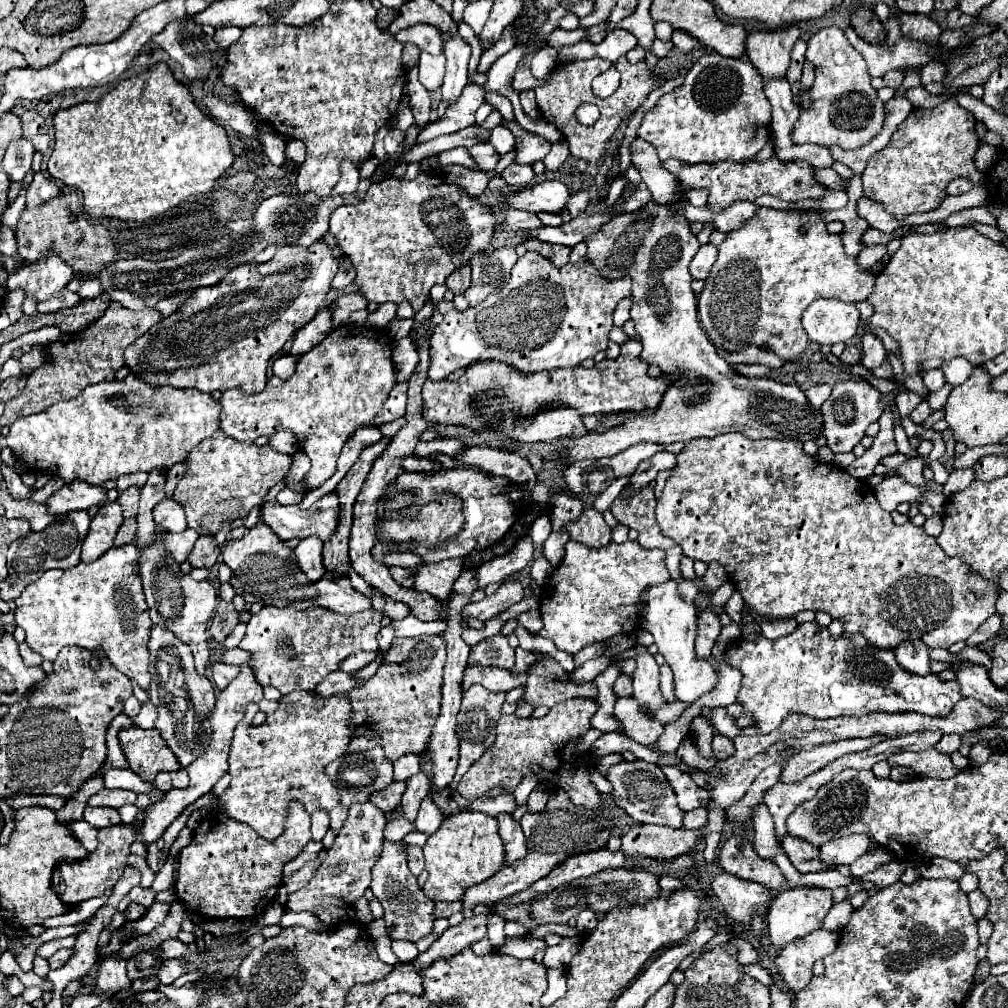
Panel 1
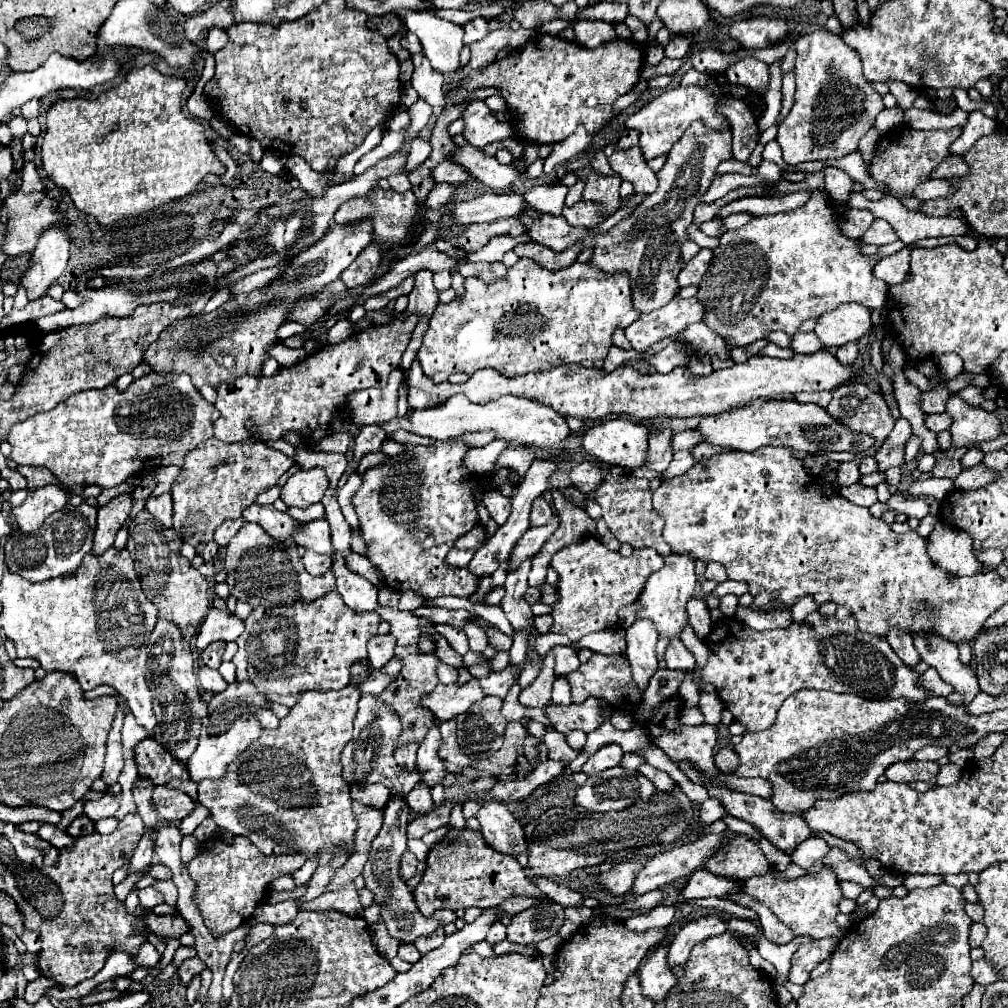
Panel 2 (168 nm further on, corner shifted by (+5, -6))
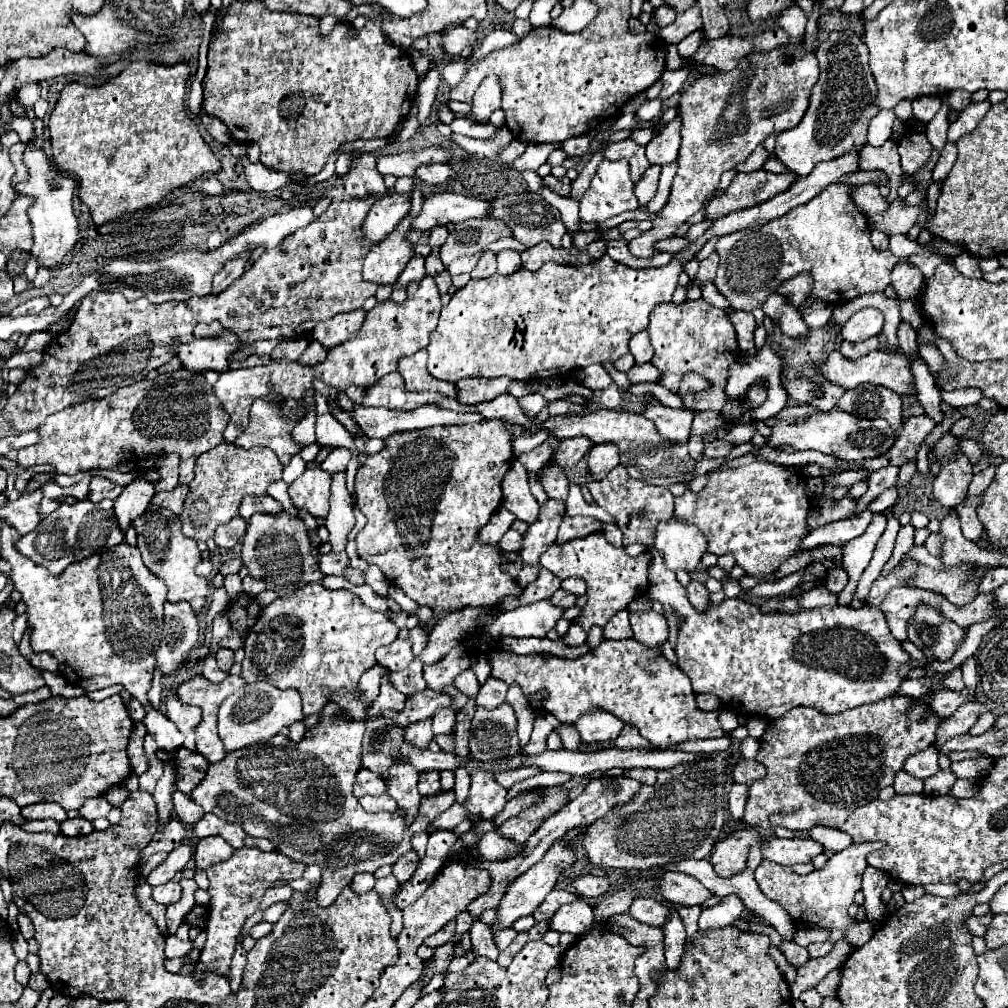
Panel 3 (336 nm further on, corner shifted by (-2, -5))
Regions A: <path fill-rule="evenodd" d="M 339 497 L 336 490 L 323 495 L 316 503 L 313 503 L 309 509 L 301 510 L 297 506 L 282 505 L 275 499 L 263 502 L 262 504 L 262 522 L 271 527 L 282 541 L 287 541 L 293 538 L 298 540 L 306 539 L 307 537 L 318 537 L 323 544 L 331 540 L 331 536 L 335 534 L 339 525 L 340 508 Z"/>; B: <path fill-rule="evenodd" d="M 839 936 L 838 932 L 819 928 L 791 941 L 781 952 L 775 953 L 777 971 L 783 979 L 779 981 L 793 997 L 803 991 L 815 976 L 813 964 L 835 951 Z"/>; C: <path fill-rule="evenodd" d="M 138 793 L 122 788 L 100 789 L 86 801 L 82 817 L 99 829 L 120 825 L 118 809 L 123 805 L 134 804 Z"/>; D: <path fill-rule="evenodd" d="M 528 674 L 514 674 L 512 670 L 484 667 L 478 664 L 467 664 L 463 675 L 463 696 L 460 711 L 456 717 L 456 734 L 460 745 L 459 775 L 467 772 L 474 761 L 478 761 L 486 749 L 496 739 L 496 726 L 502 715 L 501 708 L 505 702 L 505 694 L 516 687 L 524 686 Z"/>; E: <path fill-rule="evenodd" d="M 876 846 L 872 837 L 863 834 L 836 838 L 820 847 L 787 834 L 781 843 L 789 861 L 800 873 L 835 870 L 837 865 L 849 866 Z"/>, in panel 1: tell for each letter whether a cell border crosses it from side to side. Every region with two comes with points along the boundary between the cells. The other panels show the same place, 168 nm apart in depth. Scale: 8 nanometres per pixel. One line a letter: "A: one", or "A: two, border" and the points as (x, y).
A: one
B: one
C: two, border (86, 806), (104, 805), (117, 810)
D: two, border (464, 689), (471, 684), (479, 683), (491, 691), (505, 692)
E: two, border (820, 847), (819, 857), (827, 863), (836, 865)

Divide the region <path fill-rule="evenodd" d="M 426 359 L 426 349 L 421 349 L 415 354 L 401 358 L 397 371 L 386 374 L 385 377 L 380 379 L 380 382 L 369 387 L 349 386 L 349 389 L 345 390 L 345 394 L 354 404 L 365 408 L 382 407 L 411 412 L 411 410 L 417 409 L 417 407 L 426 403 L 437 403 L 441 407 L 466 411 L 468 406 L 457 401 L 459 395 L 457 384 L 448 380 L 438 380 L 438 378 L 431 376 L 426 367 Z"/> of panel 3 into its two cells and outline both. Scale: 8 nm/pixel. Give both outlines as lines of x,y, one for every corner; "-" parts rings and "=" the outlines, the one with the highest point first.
426,349
401,358
397,371
403,377
405,389
416,393
436,393
442,397
457,399
459,395
457,384
431,376
426,367
426,359
=
395,371
386,374
380,382
369,387
349,386
345,394
354,404
365,408
382,407
390,410
411,412
426,403
437,403
456,411
466,411
468,406
461,404
456,398
442,397
436,393
416,393
405,389
401,373

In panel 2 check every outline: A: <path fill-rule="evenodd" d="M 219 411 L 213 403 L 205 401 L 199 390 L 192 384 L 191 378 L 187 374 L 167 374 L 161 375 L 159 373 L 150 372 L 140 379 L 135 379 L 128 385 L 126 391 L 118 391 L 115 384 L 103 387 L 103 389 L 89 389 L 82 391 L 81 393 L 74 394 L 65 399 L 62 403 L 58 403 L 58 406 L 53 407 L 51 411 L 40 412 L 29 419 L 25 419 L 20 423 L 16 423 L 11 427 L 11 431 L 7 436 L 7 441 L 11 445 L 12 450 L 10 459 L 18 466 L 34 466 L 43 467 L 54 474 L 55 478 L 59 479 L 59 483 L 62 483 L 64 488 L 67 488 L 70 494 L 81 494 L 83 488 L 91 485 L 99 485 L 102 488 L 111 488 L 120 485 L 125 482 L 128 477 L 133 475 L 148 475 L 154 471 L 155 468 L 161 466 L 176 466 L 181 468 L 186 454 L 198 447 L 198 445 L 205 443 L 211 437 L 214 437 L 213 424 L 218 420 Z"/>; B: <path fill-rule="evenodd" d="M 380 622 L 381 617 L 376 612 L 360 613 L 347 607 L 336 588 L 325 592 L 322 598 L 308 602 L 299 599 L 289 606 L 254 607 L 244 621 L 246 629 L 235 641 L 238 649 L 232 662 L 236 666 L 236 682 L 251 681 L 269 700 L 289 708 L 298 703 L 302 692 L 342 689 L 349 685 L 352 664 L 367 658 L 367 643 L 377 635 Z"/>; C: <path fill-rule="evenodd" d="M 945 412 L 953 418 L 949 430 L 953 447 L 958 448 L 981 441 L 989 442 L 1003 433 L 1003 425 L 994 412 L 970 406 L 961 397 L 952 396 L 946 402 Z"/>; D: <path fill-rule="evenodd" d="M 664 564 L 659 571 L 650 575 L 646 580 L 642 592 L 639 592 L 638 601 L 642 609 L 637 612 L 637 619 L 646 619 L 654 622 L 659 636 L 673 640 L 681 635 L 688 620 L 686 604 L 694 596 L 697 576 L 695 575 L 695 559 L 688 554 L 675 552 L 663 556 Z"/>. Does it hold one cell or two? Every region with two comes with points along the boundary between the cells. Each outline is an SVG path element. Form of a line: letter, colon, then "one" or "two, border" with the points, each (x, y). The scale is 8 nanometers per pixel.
A: one
B: one
C: one
D: one

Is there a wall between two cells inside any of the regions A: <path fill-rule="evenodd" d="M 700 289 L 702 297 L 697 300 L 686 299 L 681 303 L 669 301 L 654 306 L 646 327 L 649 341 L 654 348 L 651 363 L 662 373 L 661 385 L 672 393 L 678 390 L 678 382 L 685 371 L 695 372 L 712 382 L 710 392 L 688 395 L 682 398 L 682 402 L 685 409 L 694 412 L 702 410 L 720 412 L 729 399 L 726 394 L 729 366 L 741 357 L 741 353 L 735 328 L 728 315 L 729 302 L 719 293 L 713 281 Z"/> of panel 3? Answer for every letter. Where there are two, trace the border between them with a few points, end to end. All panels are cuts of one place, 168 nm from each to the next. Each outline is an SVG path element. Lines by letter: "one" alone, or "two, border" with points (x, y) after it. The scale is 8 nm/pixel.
A: two, border (702, 296), (707, 302), (724, 308), (727, 311)

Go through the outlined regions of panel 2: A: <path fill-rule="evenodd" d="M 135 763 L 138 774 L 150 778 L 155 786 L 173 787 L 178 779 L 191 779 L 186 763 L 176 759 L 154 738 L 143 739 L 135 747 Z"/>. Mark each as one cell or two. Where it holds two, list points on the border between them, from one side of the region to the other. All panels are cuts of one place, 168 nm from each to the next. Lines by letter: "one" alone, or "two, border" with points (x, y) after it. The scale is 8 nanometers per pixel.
A: one

